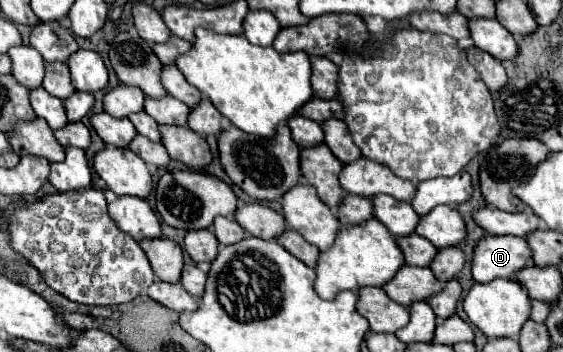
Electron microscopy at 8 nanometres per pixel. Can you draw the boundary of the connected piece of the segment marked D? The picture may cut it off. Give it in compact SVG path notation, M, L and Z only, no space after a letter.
M488 236L476 246L472 260L472 276L486 284L496 278L512 278L520 268L532 264L532 252L526 240L516 236Z

